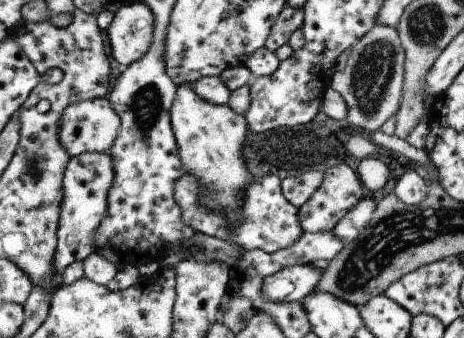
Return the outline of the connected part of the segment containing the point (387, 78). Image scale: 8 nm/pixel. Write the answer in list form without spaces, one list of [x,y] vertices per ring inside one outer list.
[[[374,24],[353,44],[344,68],[334,73],[332,87],[342,95],[347,110],[344,119],[350,126],[359,127],[360,133],[366,135],[377,131],[399,108],[404,86],[404,58],[396,28]]]

